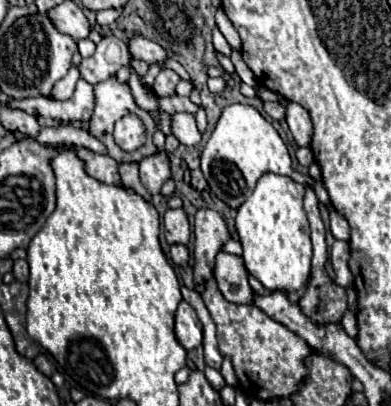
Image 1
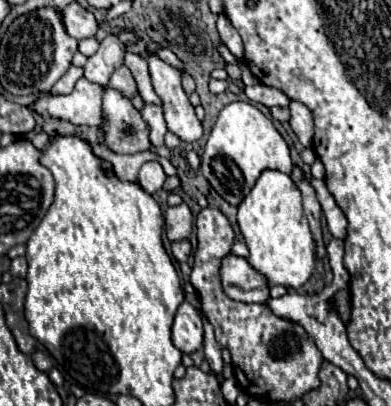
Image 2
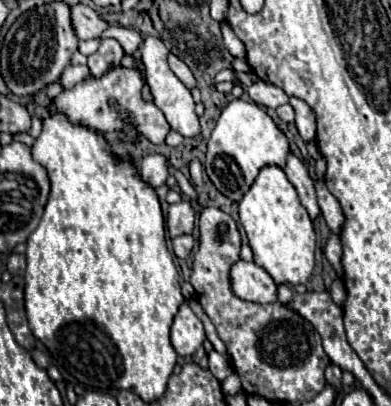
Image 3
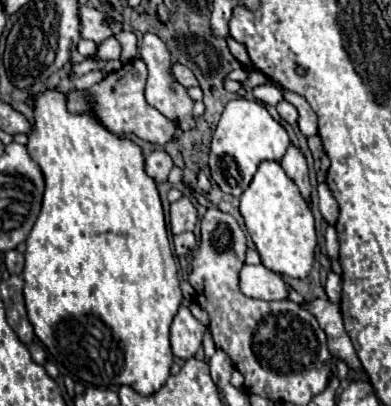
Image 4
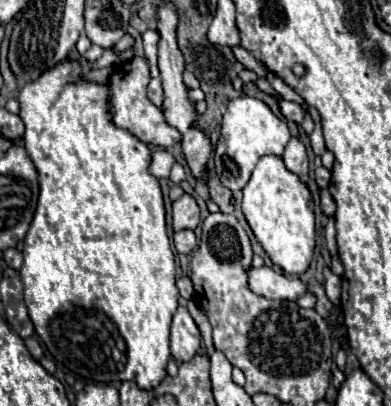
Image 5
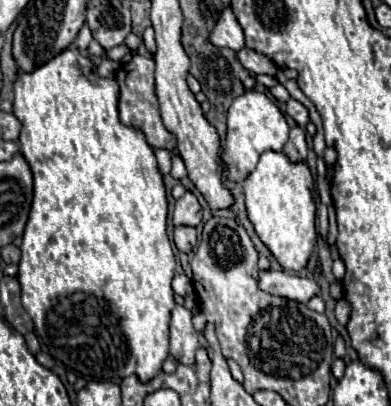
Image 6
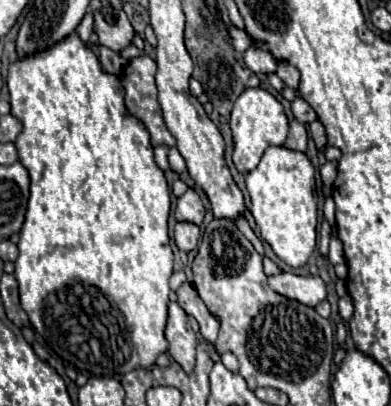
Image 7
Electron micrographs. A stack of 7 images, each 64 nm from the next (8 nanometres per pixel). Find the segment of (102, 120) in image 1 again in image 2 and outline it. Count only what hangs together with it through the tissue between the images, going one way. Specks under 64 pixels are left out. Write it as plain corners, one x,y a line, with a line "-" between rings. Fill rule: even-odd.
106,90
104,100
104,132
106,144
110,150
118,154
136,154
150,148
148,128
140,116
140,112
132,106
128,98
124,98
116,90
-
130,128
130,134
126,132

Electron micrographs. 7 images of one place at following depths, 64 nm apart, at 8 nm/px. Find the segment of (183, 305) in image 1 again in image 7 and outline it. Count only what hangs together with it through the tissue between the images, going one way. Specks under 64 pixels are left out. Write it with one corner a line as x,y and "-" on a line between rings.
170,302
168,306
168,322
166,322
166,340
168,340
168,354
174,362
182,366
186,374
192,374
196,366
196,334
192,332
190,324
186,322
186,312
176,304

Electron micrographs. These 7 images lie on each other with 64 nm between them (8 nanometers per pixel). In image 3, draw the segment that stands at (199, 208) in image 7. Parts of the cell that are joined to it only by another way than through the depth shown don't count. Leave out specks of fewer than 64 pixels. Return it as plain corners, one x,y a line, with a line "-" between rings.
182,200
178,204
170,204
168,220
166,220
170,238
180,236
180,234
190,234
194,230
194,220
196,220
196,214
194,214
190,202

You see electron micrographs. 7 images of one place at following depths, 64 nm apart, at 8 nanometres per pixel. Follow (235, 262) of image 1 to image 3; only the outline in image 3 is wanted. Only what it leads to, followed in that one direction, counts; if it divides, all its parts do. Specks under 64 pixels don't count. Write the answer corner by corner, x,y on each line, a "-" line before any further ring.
236,262
230,270
232,290
242,300
250,302
276,302
278,300
278,284
254,262

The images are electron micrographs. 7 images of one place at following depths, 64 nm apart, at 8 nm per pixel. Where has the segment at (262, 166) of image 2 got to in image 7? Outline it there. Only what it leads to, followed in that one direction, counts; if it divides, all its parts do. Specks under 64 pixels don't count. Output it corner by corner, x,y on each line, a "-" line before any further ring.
246,88
234,102
230,114
230,128
234,136
234,166
240,172
250,172
258,166
264,150
268,146
282,146
288,136
288,118
284,106
264,88

